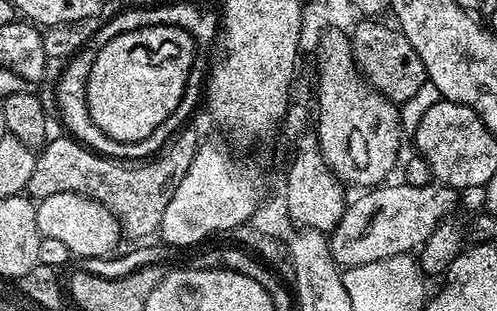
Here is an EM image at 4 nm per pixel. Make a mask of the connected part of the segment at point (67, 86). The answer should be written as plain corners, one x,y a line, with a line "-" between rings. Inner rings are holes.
85,49
79,51
63,64
64,72
61,73
60,80
56,83
56,107
60,110
60,119
64,122
65,129
68,130
65,132
76,142
83,143
91,151
95,151
97,155
106,155
110,159
144,161
156,155
165,143
157,133
149,133
146,138
137,143
119,143
110,137
106,137
106,133
102,133
102,129
98,129
98,125
94,125
86,101
86,85
90,77
90,69
94,65
95,56
96,52

